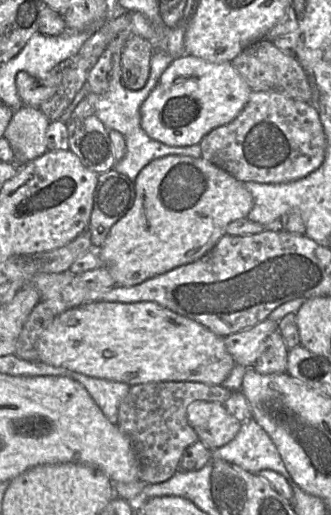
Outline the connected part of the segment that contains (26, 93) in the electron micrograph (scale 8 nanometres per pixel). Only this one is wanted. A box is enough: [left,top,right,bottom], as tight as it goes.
[16,66,62,108]

